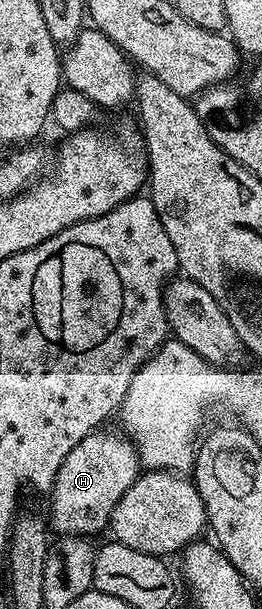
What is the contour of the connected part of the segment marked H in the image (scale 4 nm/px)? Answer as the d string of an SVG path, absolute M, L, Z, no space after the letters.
M98 429L83 437L71 453L67 453L67 461L59 465L59 473L53 482L53 490L48 492L49 519L53 522L52 530L58 536L83 535L97 537L109 525L111 513L115 513L115 505L119 505L119 497L131 489L131 485L142 474L141 459L137 455L137 447L133 440L124 434L116 435L113 431Z

